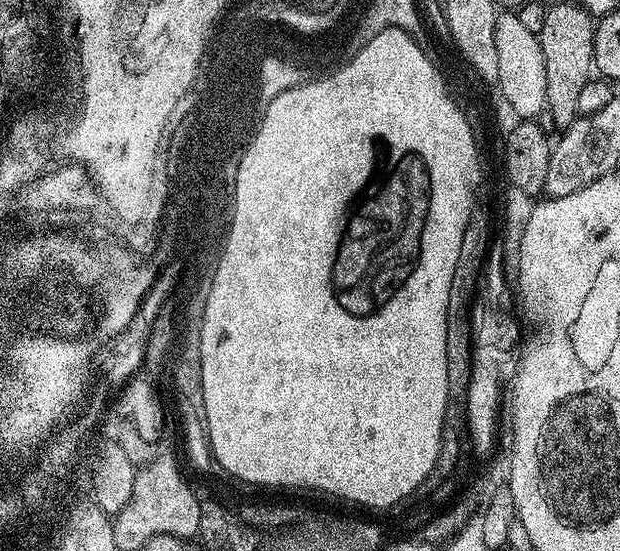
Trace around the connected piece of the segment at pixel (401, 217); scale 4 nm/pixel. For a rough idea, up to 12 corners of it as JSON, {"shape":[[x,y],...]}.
{"shape":[[422,45],[281,92],[203,310],[212,459],[409,492],[483,176]]}

